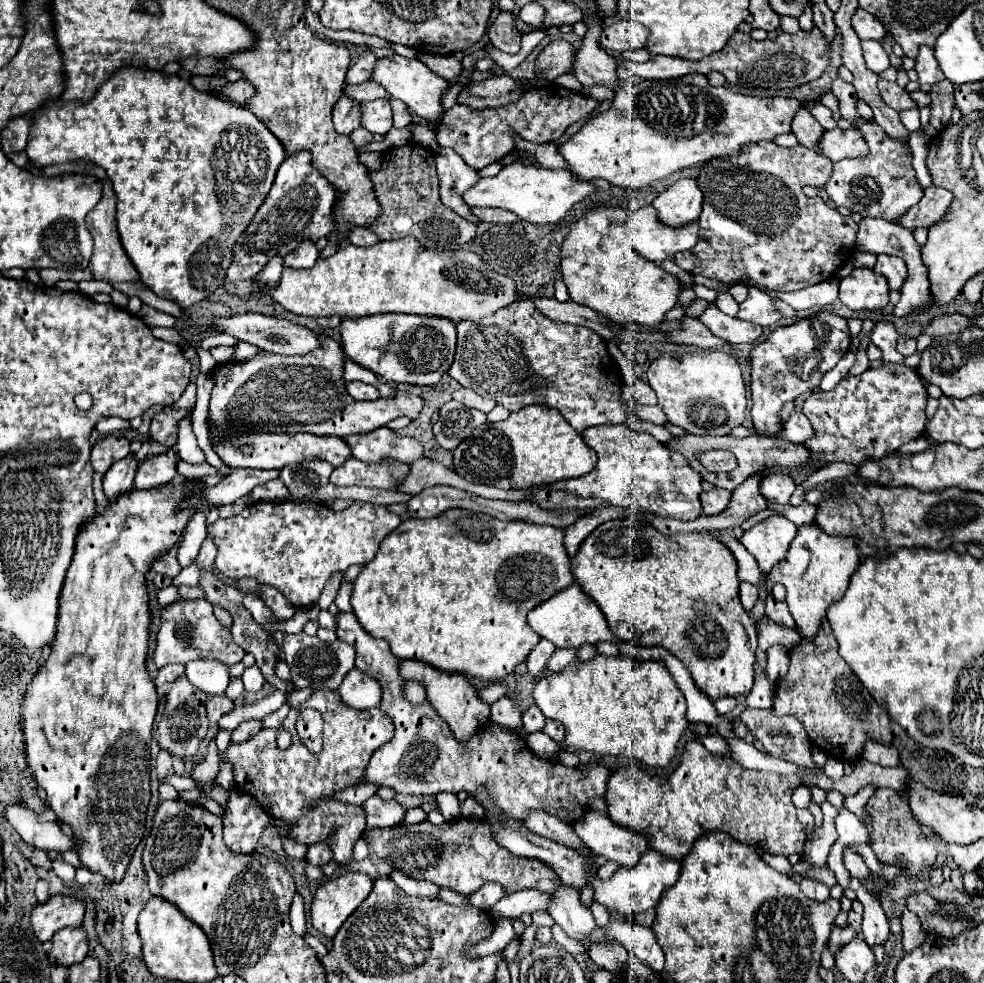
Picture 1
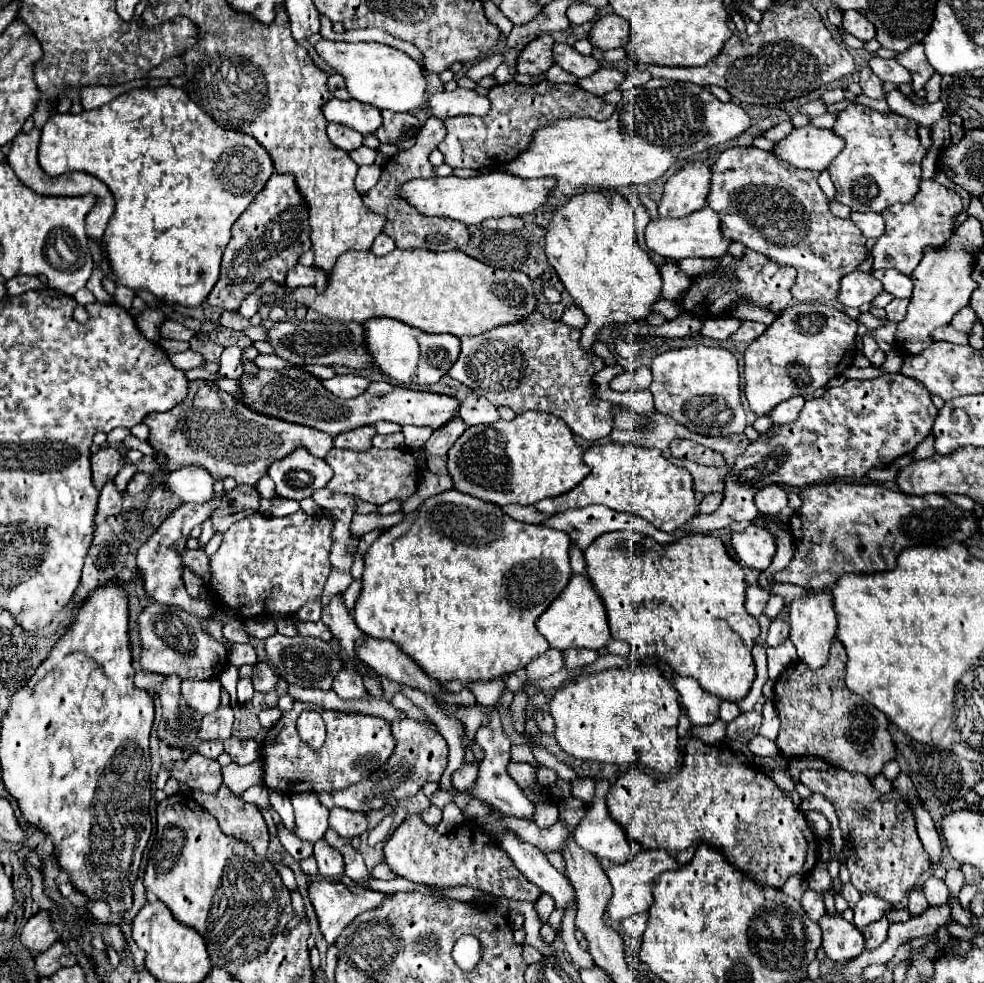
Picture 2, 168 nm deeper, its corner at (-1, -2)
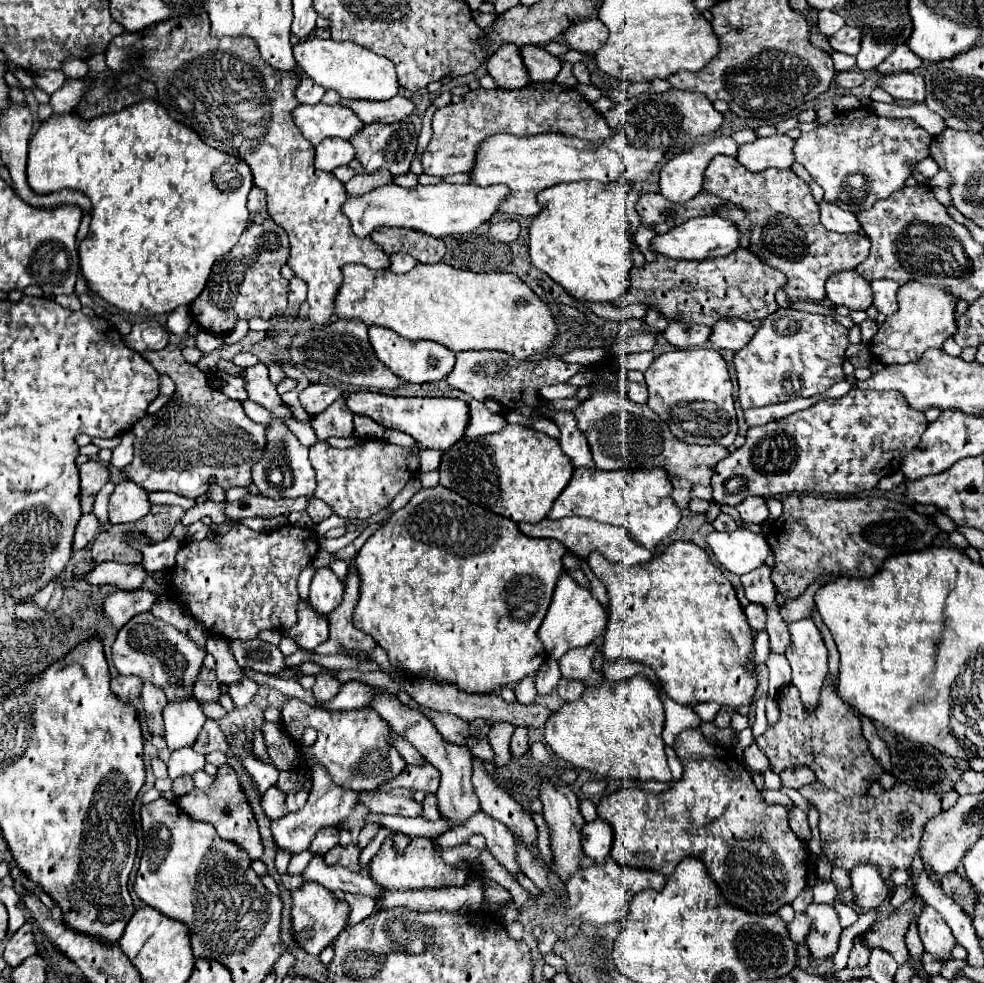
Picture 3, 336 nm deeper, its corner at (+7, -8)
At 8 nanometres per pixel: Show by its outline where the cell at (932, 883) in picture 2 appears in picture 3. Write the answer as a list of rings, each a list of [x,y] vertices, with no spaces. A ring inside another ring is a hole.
[[[923,906],[917,926],[919,926],[919,938],[925,946],[925,952],[931,952],[935,958],[947,962],[957,942],[951,934],[951,928],[943,920],[943,916],[935,908]]]

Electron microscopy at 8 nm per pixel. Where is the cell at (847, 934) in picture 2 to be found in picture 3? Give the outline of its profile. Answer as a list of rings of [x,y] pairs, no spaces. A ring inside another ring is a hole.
[[[809,904],[807,914],[811,918],[807,946],[813,958],[833,958],[839,948],[841,936],[841,924],[835,908],[831,904]]]

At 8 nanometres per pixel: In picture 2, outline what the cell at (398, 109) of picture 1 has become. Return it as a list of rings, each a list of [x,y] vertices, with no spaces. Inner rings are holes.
[[[383,110],[381,118],[383,118],[383,124],[379,126],[379,130],[373,132],[373,136],[377,136],[381,144],[393,144],[399,150],[409,150],[415,144],[417,134],[405,134],[405,130],[409,130],[409,126],[413,126],[415,122],[413,114]]]

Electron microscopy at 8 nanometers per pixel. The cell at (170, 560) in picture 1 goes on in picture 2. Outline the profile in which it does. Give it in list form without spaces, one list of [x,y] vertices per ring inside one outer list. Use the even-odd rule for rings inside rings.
[[[225,490],[221,494],[215,493],[211,502],[205,504],[183,503],[179,506],[179,510],[175,510],[161,524],[161,528],[139,548],[137,566],[143,570],[143,586],[145,586],[145,596],[147,598],[151,598],[155,602],[161,602],[161,604],[167,604],[167,606],[177,606],[181,610],[187,610],[189,614],[199,614],[199,616],[211,616],[213,614],[213,610],[215,610],[213,604],[197,602],[185,592],[185,586],[183,586],[183,580],[181,580],[183,564],[181,564],[179,552],[185,548],[185,540],[187,540],[190,532],[196,526],[199,526],[205,518],[212,515],[221,504],[225,494],[227,494]]]

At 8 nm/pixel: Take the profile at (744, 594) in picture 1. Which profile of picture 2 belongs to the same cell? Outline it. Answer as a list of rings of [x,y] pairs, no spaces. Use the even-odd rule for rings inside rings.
[[[753,584],[747,588],[747,600],[745,600],[745,608],[749,610],[751,616],[759,618],[765,612],[765,604],[769,600],[769,592],[763,590],[761,586]]]

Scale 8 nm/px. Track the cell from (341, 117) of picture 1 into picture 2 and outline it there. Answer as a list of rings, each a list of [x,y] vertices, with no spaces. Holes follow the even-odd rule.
[[[327,124],[327,136],[333,146],[337,146],[345,152],[353,152],[363,146],[363,134],[351,130],[347,126],[341,126],[341,124]]]

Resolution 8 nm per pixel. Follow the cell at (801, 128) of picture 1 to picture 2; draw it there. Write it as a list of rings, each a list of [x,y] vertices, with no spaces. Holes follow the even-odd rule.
[[[785,120],[785,122],[779,122],[779,124],[777,124],[777,126],[773,126],[771,130],[763,132],[763,138],[771,140],[771,142],[779,142],[781,138],[785,138],[785,136],[791,132],[791,128],[793,128],[793,124],[791,124],[789,120]]]

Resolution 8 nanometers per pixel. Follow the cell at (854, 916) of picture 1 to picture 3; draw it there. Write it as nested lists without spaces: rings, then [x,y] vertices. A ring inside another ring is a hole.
[[[833,868],[831,880],[835,882],[835,886],[837,886],[837,892],[841,892],[841,890],[845,890],[845,888],[849,888],[849,886],[851,886],[849,874],[847,874],[847,872],[843,872],[841,868]]]

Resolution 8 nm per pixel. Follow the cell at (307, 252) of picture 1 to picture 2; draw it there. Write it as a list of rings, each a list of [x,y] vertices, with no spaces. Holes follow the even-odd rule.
[[[297,264],[295,268],[289,270],[287,274],[287,286],[289,288],[299,288],[299,286],[313,286],[315,284],[315,270],[311,266],[301,266]]]

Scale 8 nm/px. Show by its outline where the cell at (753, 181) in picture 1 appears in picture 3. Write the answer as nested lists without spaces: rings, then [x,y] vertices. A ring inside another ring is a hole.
[[[715,156],[707,170],[705,170],[705,184],[703,188],[721,198],[721,206],[715,210],[717,216],[723,220],[729,220],[737,226],[741,234],[749,234],[749,250],[759,256],[765,264],[771,268],[781,270],[787,276],[785,294],[789,300],[801,300],[801,302],[821,302],[825,300],[825,282],[829,276],[855,270],[867,256],[869,256],[869,240],[863,234],[835,234],[827,230],[819,220],[819,206],[813,200],[811,188],[807,182],[803,182],[793,170],[761,170],[751,172],[747,170],[737,158],[733,156]]]

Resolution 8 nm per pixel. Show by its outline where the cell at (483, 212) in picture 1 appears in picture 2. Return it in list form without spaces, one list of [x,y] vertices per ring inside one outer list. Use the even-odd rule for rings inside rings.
[[[503,216],[503,218],[489,218],[489,220],[483,222],[483,226],[491,228],[491,230],[513,232],[513,230],[521,230],[525,226],[525,222],[519,216]]]

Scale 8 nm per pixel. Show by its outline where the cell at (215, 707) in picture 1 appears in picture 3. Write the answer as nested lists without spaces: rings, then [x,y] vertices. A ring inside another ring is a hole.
[[[207,718],[201,734],[197,736],[197,740],[193,742],[193,750],[201,752],[201,754],[209,754],[213,750],[221,750],[225,754],[229,754],[229,744],[227,738],[223,734],[223,730],[219,728],[219,724],[211,718]]]

